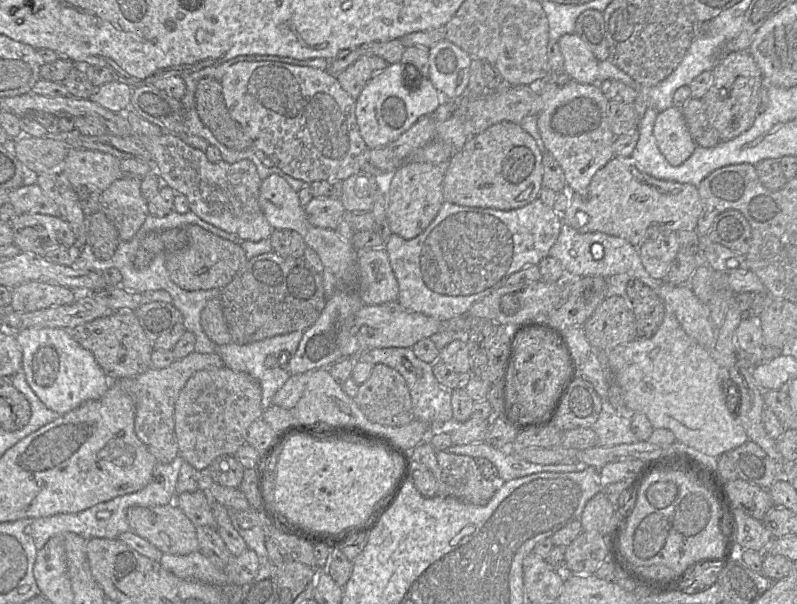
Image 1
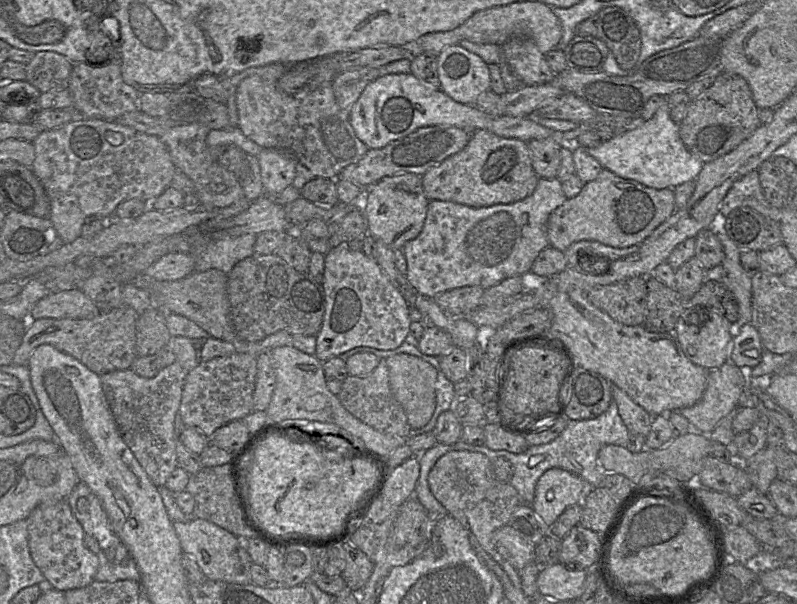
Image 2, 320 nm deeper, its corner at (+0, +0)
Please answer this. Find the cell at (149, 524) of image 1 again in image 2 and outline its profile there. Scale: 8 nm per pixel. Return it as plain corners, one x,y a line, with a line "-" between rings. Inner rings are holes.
201,518
186,522
173,522
185,555
192,557
204,575
211,580
235,584
251,583
250,567
253,563
244,542
229,531

